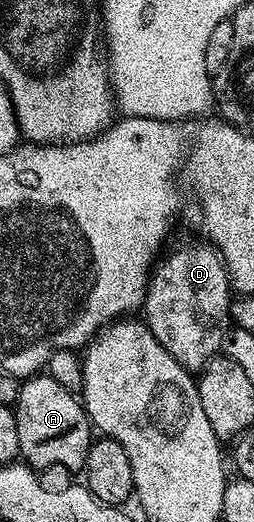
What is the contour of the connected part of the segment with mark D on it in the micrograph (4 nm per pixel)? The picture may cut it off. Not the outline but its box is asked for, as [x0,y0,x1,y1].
[144,241,232,372]

